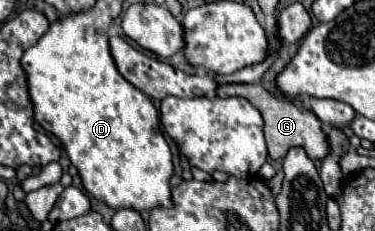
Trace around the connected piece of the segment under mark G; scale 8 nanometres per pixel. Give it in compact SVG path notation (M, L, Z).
M234 83L234 85L220 85L218 87L218 97L234 97L234 95L240 95L240 97L246 97L264 117L264 135L266 135L266 143L268 143L268 155L270 159L282 159L288 149L292 147L306 147L306 155L314 161L322 161L328 153L330 153L330 145L328 145L328 137L324 135L322 131L322 123L320 119L308 111L308 109L302 109L290 101L282 101L274 95L270 95L262 83L252 83L252 85L246 85L246 83Z

